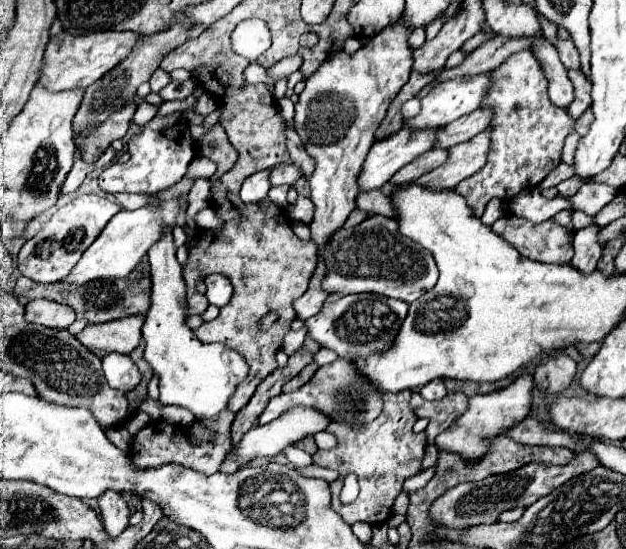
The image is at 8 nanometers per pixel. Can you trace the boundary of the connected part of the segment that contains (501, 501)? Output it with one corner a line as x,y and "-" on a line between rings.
579,452
575,460
571,460
567,466
543,466
543,464
527,464
519,470
507,472
507,474
497,474
489,476
481,482
465,482
457,484
451,490
447,490
441,498
435,500
433,508
429,510
429,516
443,526
449,528
467,528
467,526
477,526
477,524
493,524
497,522
499,514
517,506
531,506
537,502
541,496
547,496
553,492
557,486
563,482
571,480
573,476
579,476
583,472
589,472
595,468
599,462
595,460
593,454
589,452

